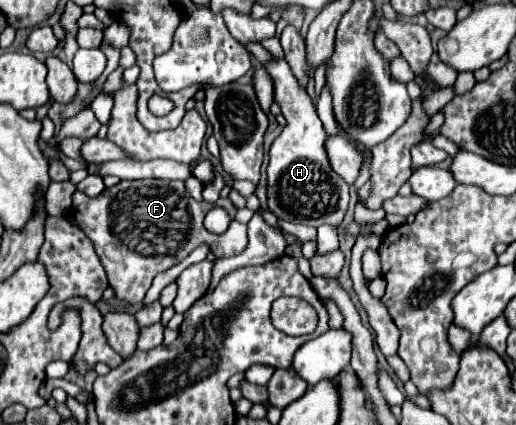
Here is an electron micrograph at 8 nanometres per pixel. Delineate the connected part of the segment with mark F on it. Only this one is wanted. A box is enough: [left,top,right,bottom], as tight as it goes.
[71,180,247,304]

